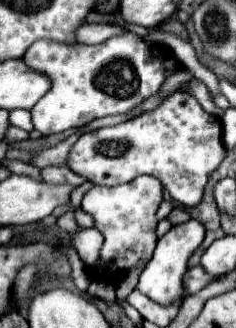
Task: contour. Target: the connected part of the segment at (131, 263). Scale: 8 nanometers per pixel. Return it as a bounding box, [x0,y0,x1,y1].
[82,175,162,283]

